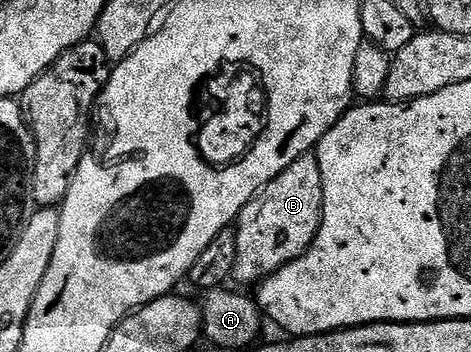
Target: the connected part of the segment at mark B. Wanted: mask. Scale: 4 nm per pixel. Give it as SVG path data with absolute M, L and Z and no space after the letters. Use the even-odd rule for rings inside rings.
M316 154L299 157L279 177L275 177L235 220L237 252L233 279L241 283L260 284L283 265L295 261L313 243L321 224L325 176L319 169Z

